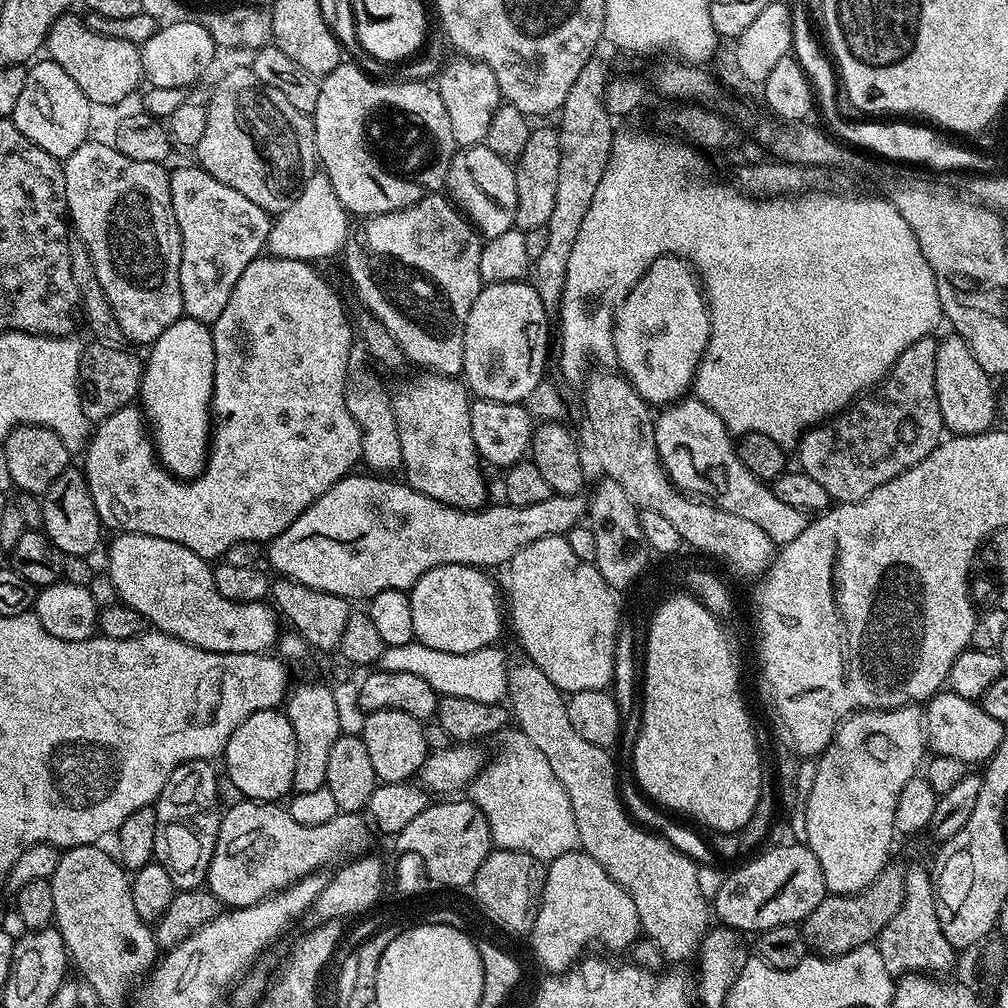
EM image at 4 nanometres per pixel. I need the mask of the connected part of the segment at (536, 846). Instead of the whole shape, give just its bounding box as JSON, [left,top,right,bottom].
[470,741,579,862]

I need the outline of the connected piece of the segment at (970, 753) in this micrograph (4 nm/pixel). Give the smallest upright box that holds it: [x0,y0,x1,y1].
[926,690,1005,766]

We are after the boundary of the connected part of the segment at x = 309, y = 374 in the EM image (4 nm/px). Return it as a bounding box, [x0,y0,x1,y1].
[82,255,363,562]

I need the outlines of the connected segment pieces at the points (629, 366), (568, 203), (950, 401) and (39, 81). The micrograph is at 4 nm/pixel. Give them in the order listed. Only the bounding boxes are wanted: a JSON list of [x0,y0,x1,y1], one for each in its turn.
[[612,255,708,406],[530,55,612,310],[934,334,996,436],[10,58,94,158]]

